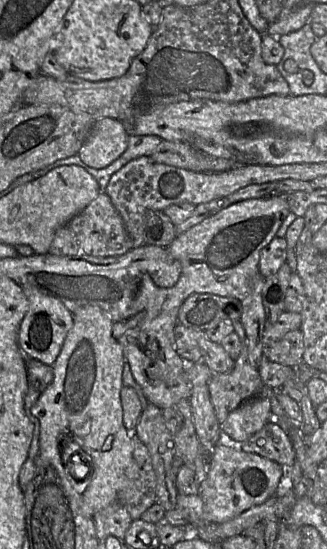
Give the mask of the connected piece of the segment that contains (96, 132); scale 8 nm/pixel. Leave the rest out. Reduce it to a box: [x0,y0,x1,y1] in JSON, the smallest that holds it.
[78,118,128,169]

